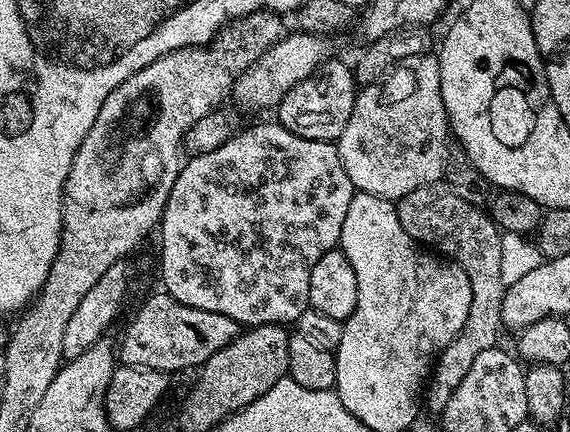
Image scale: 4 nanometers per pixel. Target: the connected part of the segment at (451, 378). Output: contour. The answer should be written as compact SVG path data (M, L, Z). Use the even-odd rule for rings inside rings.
M442 183L408 191L408 195L400 198L396 204L400 227L404 227L404 231L408 231L408 235L419 246L429 247L460 266L464 275L468 275L468 283L472 287L472 307L468 307L468 319L464 319L464 327L460 327L456 339L444 347L434 362L424 390L425 408L427 405L434 415L441 415L444 407L448 407L448 399L452 399L452 391L456 391L456 387L464 383L464 375L472 371L476 355L480 355L480 351L495 348L499 344L498 336L504 333L502 300L507 286L500 277L502 233L485 208L460 199L460 195Z

